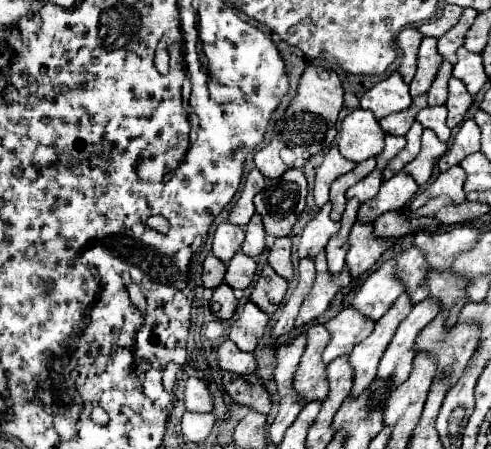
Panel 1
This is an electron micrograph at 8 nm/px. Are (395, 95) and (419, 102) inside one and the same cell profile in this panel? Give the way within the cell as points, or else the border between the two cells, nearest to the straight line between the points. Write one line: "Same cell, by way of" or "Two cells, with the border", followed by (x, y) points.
Two cells, with the border (378, 120), (408, 109), (413, 102), (413, 98)

